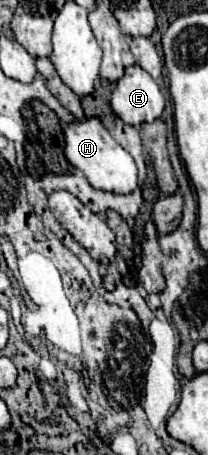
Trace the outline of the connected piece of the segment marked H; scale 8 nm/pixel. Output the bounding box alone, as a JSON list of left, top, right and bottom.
[64,117,136,193]

